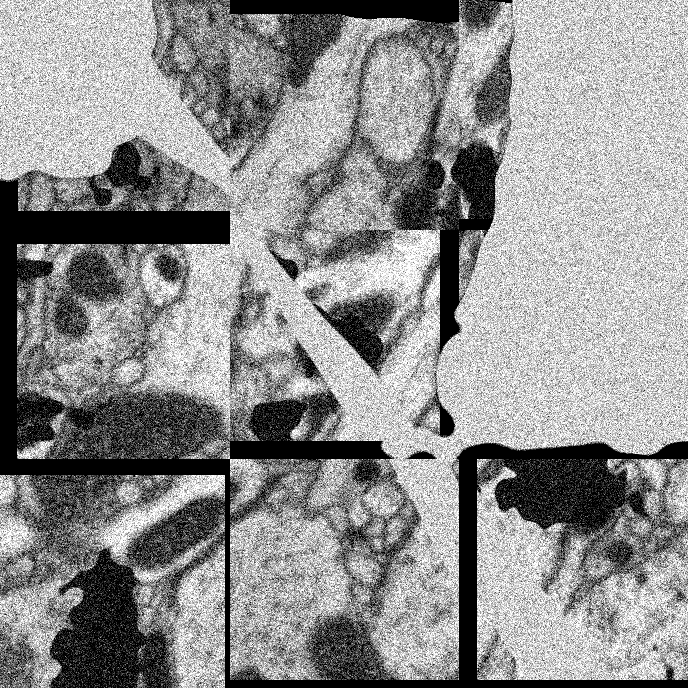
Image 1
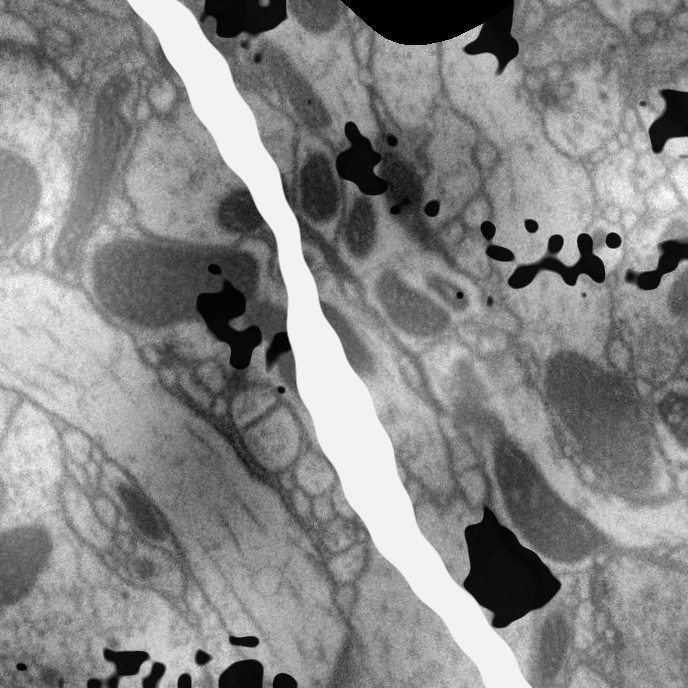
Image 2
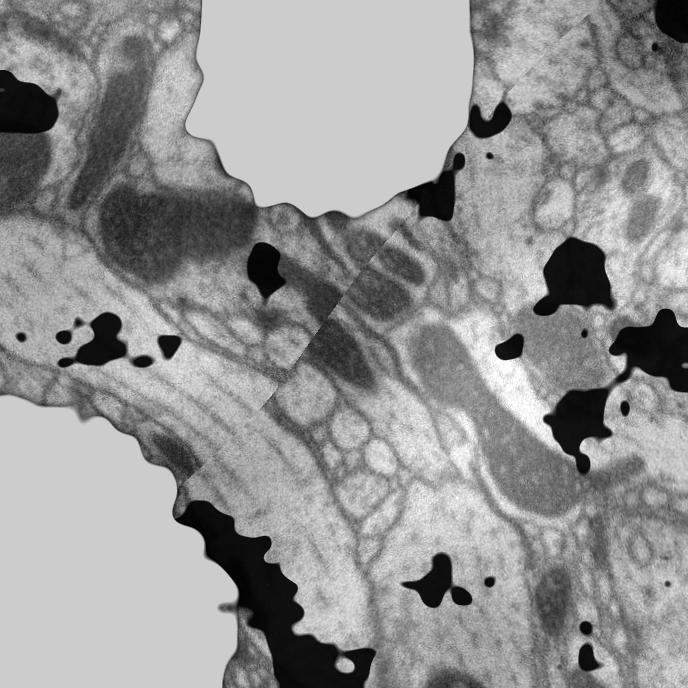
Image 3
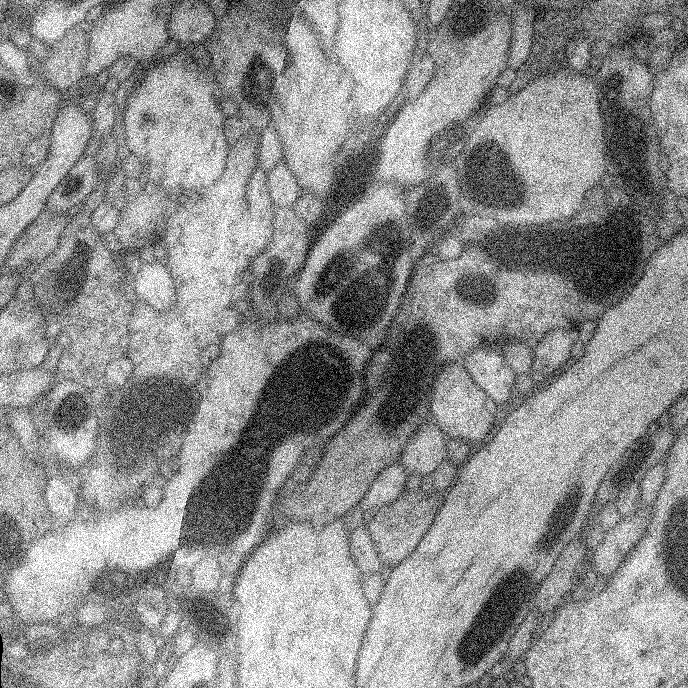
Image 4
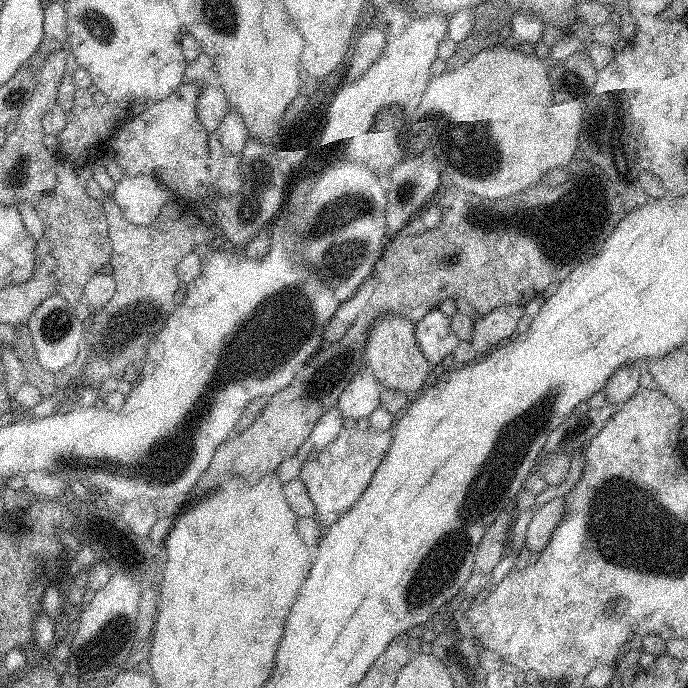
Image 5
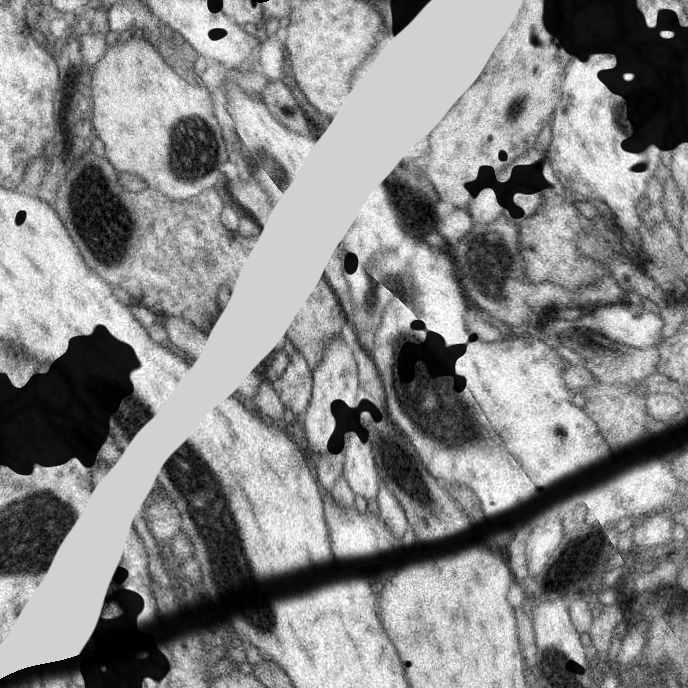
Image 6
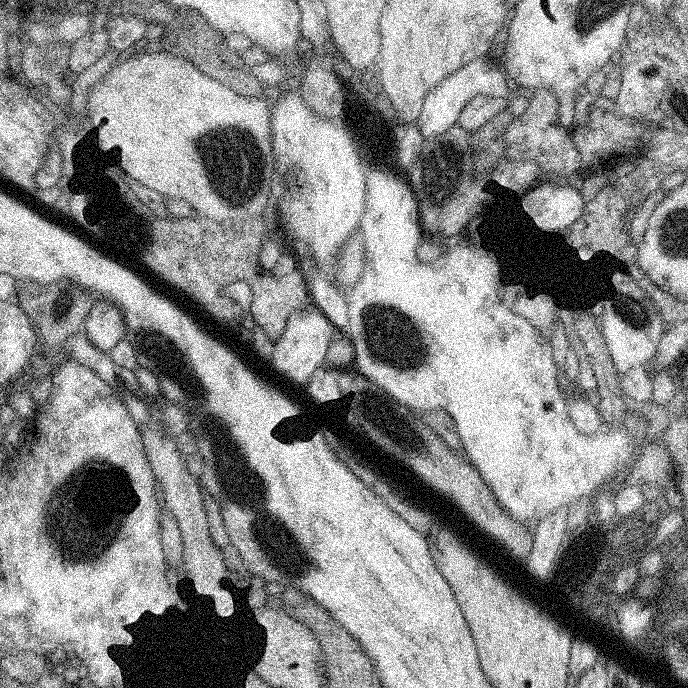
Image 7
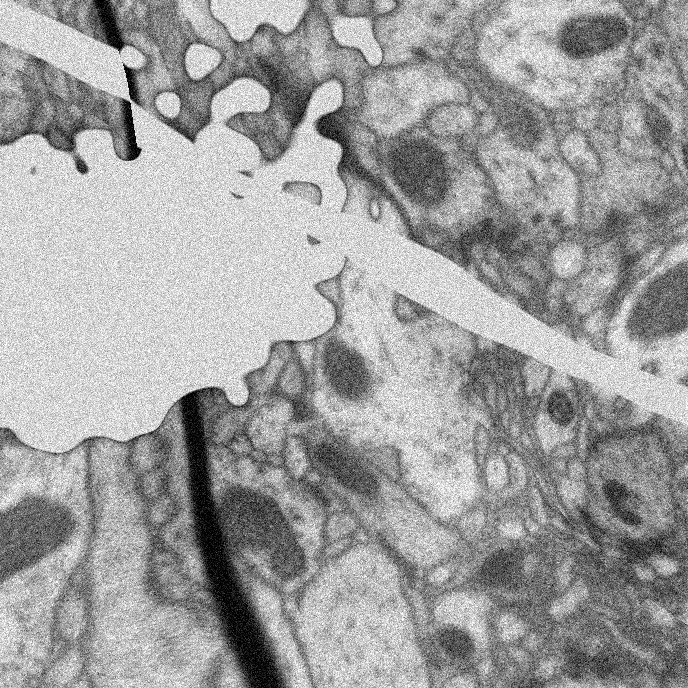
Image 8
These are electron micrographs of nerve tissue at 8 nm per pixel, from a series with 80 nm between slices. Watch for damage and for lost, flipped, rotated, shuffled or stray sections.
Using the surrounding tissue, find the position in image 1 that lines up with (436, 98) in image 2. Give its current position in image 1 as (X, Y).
(368, 126)

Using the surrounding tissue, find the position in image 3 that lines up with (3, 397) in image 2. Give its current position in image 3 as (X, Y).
(32, 373)

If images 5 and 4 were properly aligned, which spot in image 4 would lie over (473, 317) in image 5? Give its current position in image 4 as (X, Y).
(526, 346)

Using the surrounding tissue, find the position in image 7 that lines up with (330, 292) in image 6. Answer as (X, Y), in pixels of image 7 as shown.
(302, 281)

